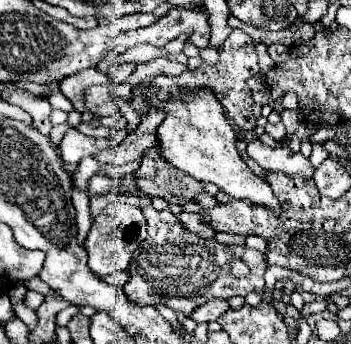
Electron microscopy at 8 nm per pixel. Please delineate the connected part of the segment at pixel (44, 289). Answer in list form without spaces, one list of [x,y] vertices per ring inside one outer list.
[[[38,276],[32,277],[24,284],[28,288],[28,290],[39,292],[43,296],[49,296],[54,293],[54,291],[46,283],[41,281]]]

